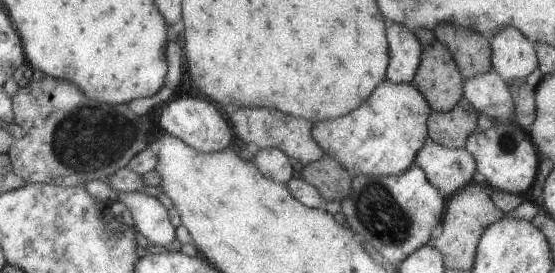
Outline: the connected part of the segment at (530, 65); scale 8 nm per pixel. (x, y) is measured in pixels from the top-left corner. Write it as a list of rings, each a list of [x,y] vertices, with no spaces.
[[[507,26],[487,38],[492,49],[492,69],[503,79],[525,80],[538,68],[534,43],[517,28]]]

